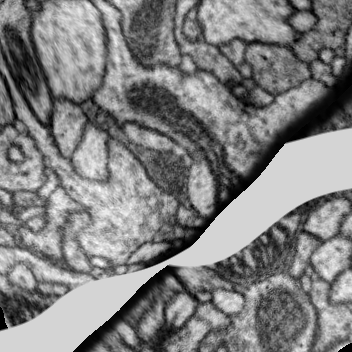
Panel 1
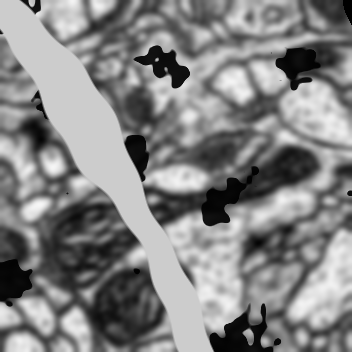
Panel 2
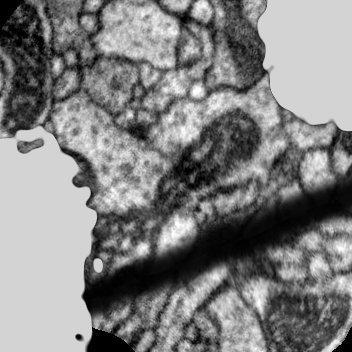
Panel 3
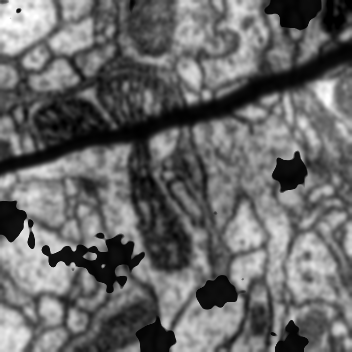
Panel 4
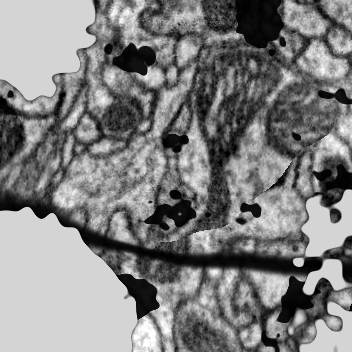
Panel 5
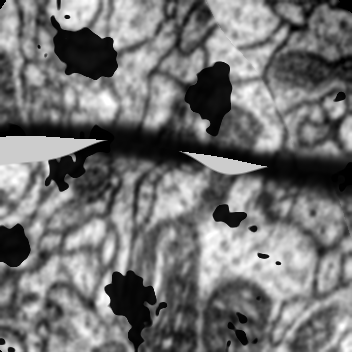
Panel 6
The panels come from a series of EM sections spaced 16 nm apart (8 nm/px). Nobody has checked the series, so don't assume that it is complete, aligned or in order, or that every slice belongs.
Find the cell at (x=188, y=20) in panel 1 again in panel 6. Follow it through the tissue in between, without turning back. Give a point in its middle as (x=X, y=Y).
(x=309, y=132)

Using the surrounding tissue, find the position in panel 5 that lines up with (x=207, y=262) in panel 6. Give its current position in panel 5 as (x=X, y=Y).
(x=248, y=146)

